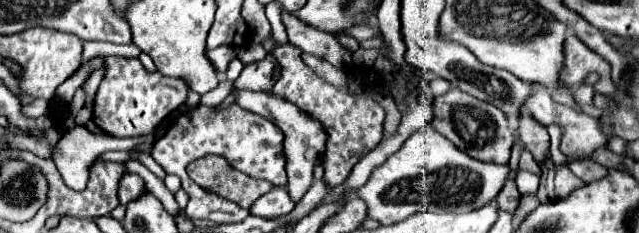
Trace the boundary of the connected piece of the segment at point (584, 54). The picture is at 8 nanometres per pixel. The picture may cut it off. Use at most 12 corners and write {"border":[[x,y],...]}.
{"border":[[579,37],[565,41],[561,79],[579,87],[591,73],[609,77],[611,67]]}

